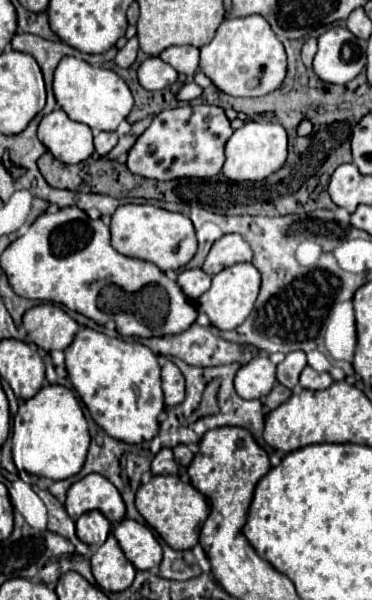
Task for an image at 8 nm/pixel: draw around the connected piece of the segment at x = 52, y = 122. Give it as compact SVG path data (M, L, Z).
M55 109L41 119L37 137L63 163L81 163L93 153L91 129L69 119L63 109Z

